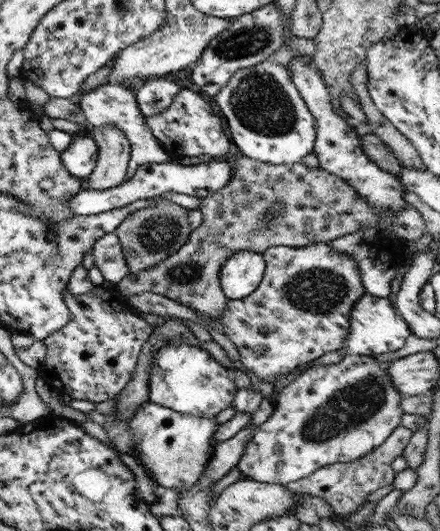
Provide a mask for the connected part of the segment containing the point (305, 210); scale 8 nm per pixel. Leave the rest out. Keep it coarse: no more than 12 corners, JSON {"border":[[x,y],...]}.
{"border":[[225,158],[228,184],[161,263],[115,284],[219,321],[236,251],[330,242],[382,220],[300,161]]}

